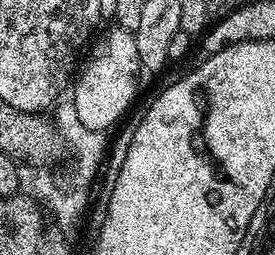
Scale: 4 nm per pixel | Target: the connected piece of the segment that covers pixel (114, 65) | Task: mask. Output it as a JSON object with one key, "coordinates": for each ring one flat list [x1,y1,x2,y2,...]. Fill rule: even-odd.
{"coordinates":[[121,28,113,29,108,31,98,43,95,41,89,47,90,63,86,67,85,65,81,67,82,75,80,70,72,86,72,94,74,90,72,101,76,113,80,115,80,121,88,124,88,128,103,132,109,131,127,117,129,110,126,109,134,102,134,93,138,90,137,74,140,74,133,33]]}

